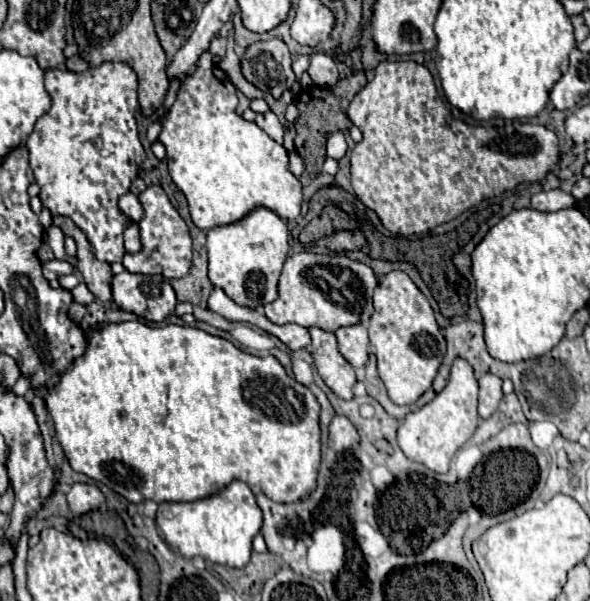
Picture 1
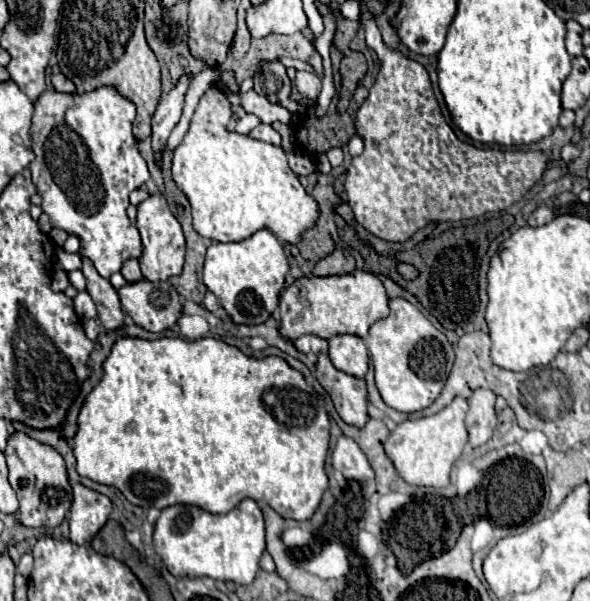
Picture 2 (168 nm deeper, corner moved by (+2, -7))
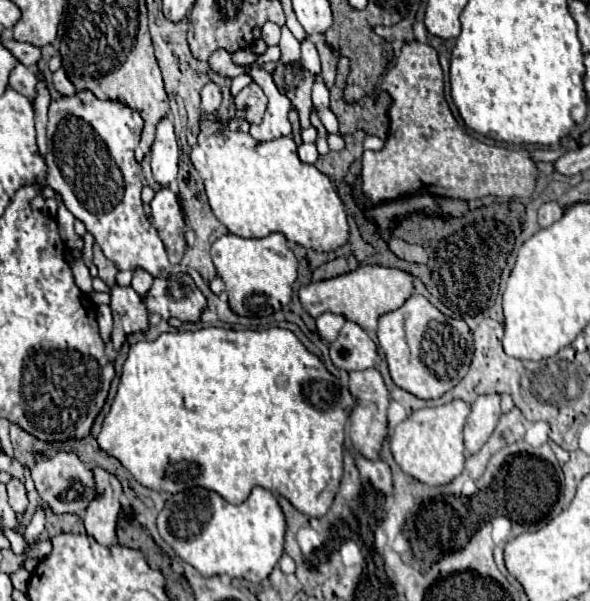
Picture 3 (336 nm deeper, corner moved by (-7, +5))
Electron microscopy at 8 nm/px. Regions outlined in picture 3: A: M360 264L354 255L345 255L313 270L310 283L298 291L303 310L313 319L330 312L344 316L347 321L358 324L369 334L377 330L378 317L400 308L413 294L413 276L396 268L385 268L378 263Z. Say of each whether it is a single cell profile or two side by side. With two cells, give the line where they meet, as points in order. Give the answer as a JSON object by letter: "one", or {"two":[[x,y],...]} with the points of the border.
{"A":{"two":[[362,264],[351,271],[339,273],[326,279],[311,281]]}}

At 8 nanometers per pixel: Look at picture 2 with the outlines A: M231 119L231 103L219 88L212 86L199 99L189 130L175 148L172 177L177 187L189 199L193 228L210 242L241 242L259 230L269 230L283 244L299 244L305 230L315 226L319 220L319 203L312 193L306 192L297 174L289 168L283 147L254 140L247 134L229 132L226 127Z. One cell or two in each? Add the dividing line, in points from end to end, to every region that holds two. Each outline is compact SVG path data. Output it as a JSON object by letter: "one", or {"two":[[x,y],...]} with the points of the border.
{"A":"one"}

